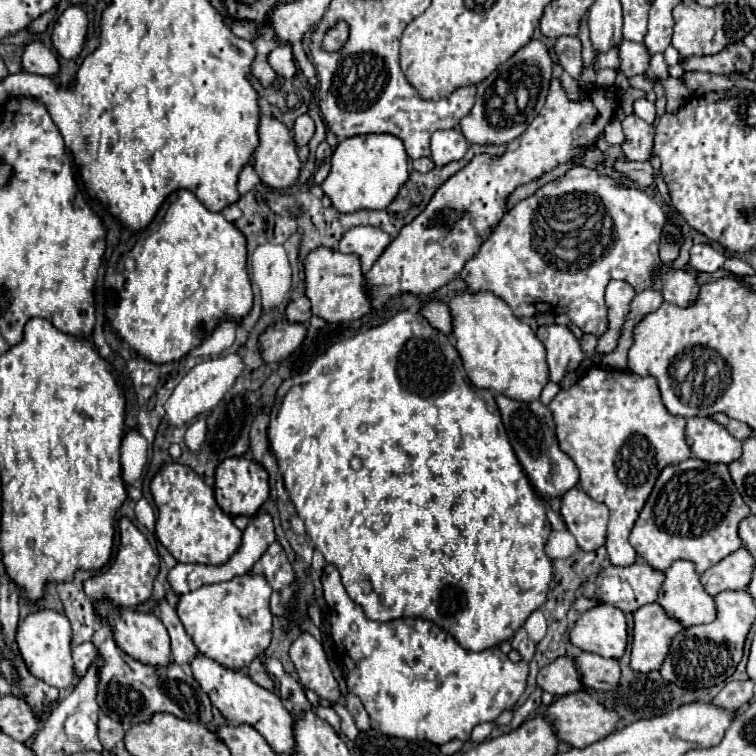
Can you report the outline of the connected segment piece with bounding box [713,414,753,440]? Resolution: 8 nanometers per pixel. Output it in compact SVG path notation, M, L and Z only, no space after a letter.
M715 414L713 420L717 420L719 424L725 424L725 428L729 428L729 432L733 432L733 436L737 440L745 440L745 438L749 438L753 434L753 430L747 424L739 422L739 420L733 420L727 414Z

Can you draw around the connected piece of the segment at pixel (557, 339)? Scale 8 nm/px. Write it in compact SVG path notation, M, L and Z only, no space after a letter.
M557 324L539 326L537 338L547 348L549 380L551 382L559 384L569 370L575 370L581 364L583 352L579 348L577 338L573 336L573 332L569 328L557 326Z

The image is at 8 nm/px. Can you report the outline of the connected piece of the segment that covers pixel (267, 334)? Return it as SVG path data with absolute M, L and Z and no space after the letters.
M281 320L273 324L271 328L267 328L259 338L265 362L275 364L287 358L289 354L293 354L299 348L299 344L303 342L305 334L307 334L305 324L299 324L299 322L291 324L287 320Z

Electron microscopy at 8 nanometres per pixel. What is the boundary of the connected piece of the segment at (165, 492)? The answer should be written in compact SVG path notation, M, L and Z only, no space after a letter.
M163 466L151 482L151 494L157 504L155 534L177 562L219 566L239 550L243 536L241 530L233 524L231 516L217 506L213 488L207 486L189 466Z

